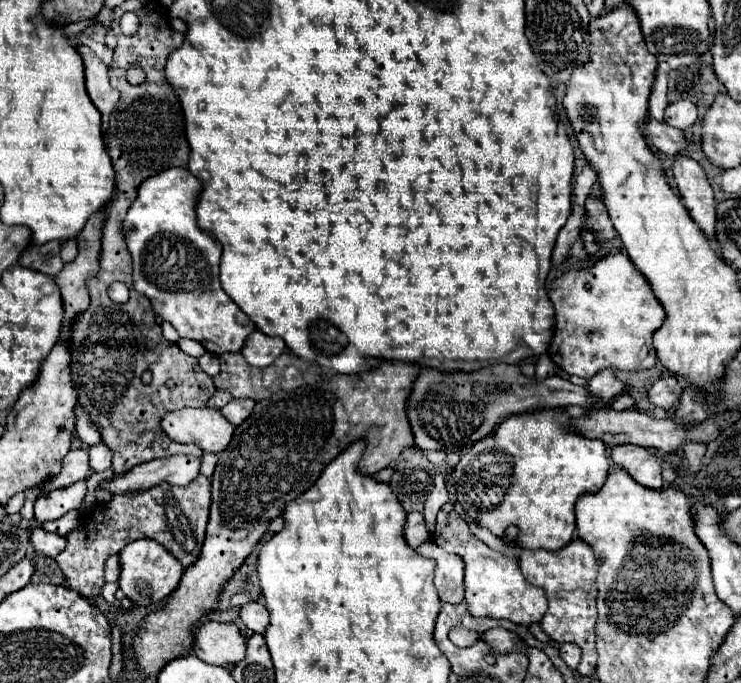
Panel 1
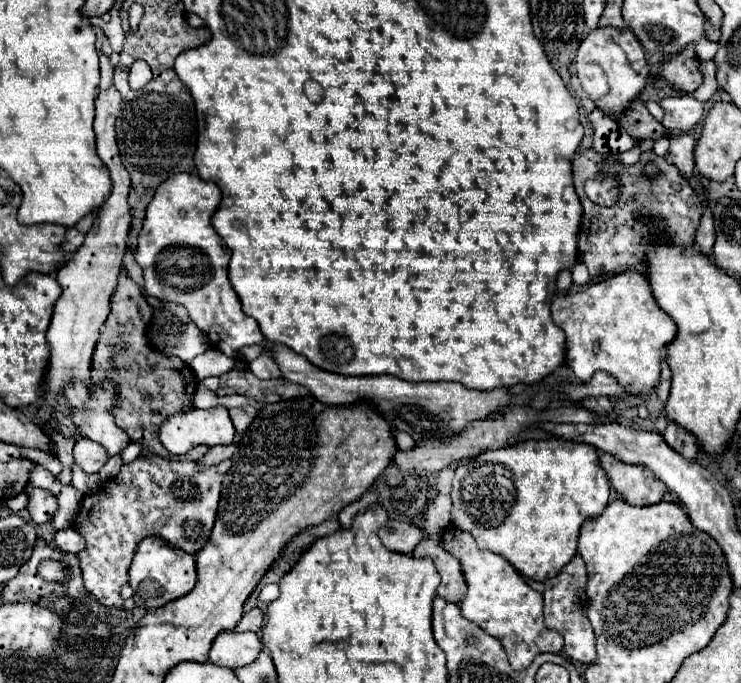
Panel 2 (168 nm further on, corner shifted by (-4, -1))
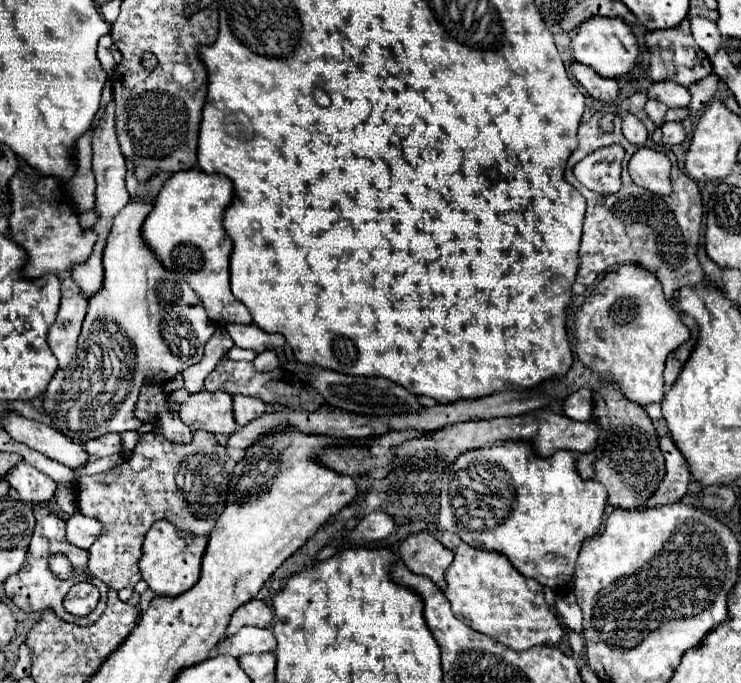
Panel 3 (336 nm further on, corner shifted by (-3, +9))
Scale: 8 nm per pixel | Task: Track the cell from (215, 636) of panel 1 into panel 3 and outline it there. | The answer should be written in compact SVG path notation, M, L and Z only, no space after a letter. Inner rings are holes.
M244 626L238 634L234 634L232 638L226 638L224 642L220 642L216 652L240 658L244 654L274 652L274 648L276 648L276 638L274 638L270 628L264 630L264 628Z

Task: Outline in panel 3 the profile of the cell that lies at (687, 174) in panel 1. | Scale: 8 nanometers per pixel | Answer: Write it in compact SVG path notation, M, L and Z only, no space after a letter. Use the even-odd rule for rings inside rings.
M664 122L662 132L664 132L662 136L664 144L680 144L686 138L686 132L680 122Z

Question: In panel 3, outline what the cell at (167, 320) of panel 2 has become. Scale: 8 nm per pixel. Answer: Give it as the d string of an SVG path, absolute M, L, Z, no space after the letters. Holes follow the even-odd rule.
M140 196L130 200L120 214L114 218L106 248L104 248L104 282L102 290L90 298L88 314L82 324L82 334L78 338L78 350L68 364L68 368L58 368L54 378L50 380L44 392L44 412L52 418L52 426L60 432L66 430L66 436L78 434L78 440L102 436L106 432L126 432L138 430L142 424L134 416L136 400L140 388L148 380L172 380L176 374L184 372L188 366L194 366L204 356L204 346L214 334L216 326L208 320L200 298L182 276L174 276L168 272L156 254L146 246L142 238L142 224L152 210L152 200L148 196ZM168 324L168 342L164 340L164 326ZM76 418L88 418L90 424L94 420L104 418L102 426L92 426L90 432L76 432Z

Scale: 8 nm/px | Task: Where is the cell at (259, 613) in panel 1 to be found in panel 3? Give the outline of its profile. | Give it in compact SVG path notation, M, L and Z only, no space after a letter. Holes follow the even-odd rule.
M250 600L242 604L230 618L226 636L234 636L242 626L256 626L256 628L270 628L274 620L272 608L262 600Z

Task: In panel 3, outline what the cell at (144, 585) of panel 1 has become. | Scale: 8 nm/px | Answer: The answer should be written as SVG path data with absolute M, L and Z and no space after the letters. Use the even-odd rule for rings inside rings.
M156 522L146 534L142 558L140 558L140 572L148 586L160 596L178 596L190 590L200 576L200 562L204 550L208 546L208 536L192 536L186 532L176 530L170 522Z

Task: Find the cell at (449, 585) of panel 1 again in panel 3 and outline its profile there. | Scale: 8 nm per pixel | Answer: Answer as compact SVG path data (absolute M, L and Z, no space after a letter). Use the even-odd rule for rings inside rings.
M430 532L410 534L400 542L398 556L408 570L420 576L428 576L440 590L446 588L444 570L448 564L452 564L452 552L444 548Z

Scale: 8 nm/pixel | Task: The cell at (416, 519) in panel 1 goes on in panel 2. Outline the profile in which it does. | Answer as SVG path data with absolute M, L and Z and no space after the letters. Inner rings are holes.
M391 520L383 530L381 530L381 540L389 550L395 552L403 552L403 554L411 554L413 548L417 546L417 542L423 540L423 530L407 524L407 522L397 522Z

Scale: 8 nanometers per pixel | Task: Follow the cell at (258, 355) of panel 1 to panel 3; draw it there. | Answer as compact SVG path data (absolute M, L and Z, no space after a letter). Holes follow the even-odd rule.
M266 350L266 352L258 354L252 364L254 364L254 368L260 370L260 372L272 372L272 370L278 368L278 356L276 356L274 350Z

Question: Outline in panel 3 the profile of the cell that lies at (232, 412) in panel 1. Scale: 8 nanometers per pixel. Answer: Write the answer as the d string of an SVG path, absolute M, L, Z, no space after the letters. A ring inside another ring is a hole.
M234 396L234 418L238 426L244 426L252 422L254 418L262 416L266 412L266 404L252 396Z

